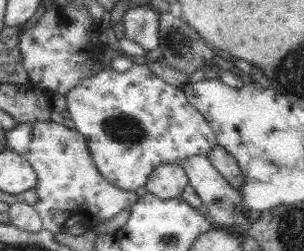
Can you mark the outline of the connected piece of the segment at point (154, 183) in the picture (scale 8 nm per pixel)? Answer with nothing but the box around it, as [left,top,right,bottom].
[144,164,188,200]

